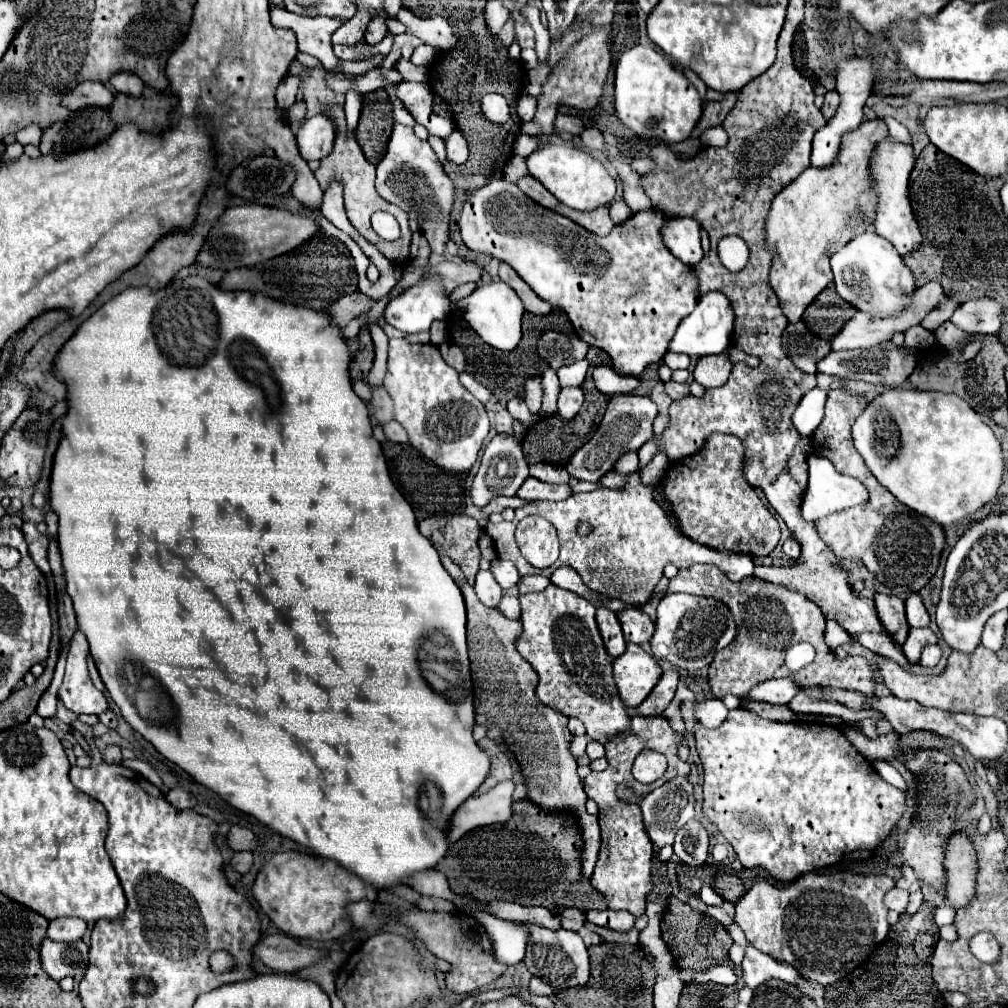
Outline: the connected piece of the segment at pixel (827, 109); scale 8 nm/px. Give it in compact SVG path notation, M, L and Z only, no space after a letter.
M829 91L827 95L825 95L825 103L823 103L823 107L821 107L821 111L823 111L823 115L825 115L825 119L829 121L831 117L835 117L835 111L837 111L837 107L839 107L839 93L837 91Z

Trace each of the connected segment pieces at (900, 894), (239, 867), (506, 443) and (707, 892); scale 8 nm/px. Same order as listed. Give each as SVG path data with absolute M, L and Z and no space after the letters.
M893 887L885 893L885 899L883 903L887 905L887 909L893 909L897 913L905 913L905 907L907 907L907 899L909 899L909 893L899 889L899 887Z
M239 851L239 853L235 853L233 859L231 859L231 867L233 867L235 871L239 871L241 875L245 875L245 873L251 869L251 865L253 865L253 855L251 855L249 851Z
M509 437L509 439L491 439L491 443L485 447L479 473L475 475L473 485L471 485L473 505L475 507L485 507L497 495L513 497L527 477L529 477L529 465L523 457L521 443L513 437Z
M705 885L699 895L701 895L703 903L707 903L707 905L715 905L715 907L721 907L721 905L723 905L723 899L721 899L709 885Z

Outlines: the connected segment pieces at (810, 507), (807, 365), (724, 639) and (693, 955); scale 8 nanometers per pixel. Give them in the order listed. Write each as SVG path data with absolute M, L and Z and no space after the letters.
M809 457L809 487L803 503L803 517L817 521L835 511L855 507L853 503L853 479L837 473L829 459Z
M803 321L789 323L785 327L783 349L787 351L787 357L805 373L817 373L815 363L831 351L827 349L827 341L811 335Z
M667 593L657 605L655 635L651 637L651 651L657 659L671 661L675 667L695 671L707 667L713 655L727 647L735 637L735 621L723 603L711 597L697 597L687 593Z
M673 895L669 897L669 903L667 903L663 919L661 919L661 937L663 937L665 945L669 947L679 969L687 967L687 969L705 971L717 963L721 963L721 965L731 963L729 949L733 945L733 939L729 937L725 927L717 919L691 909L687 903L681 903Z

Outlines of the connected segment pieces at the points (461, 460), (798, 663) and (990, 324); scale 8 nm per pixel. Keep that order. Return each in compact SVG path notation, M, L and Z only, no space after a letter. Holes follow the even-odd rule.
M405 337L389 339L383 387L395 403L395 419L405 427L409 443L417 451L443 471L463 473L473 467L489 433L489 417L483 403L461 385L459 373L443 361L433 343L409 343Z
M798 643L787 650L787 667L797 671L804 664L803 660L813 660L815 657L815 649L809 643ZM811 650L811 655L810 651Z
M979 299L979 301L967 301L959 305L951 317L951 321L977 335L999 335L1001 329L1001 307L993 299Z

